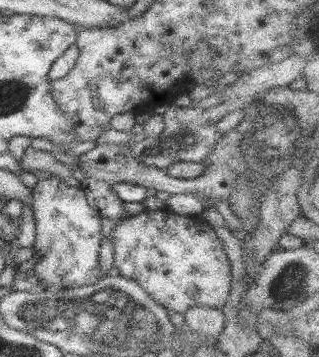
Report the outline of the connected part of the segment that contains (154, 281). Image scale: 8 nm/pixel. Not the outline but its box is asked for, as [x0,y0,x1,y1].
[109,209,230,313]

